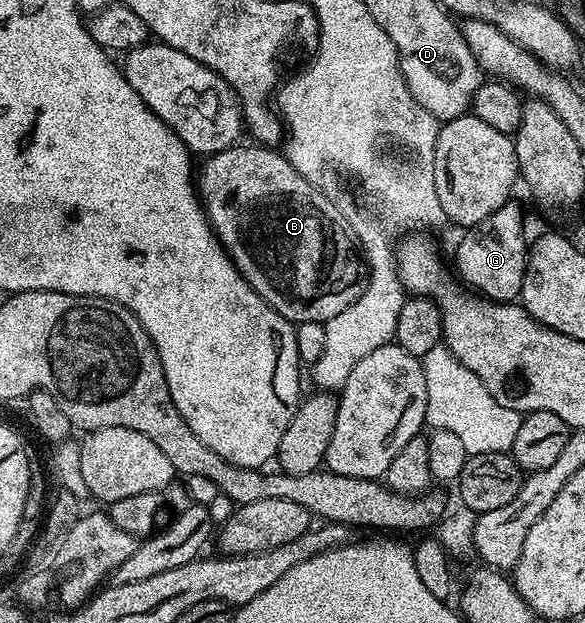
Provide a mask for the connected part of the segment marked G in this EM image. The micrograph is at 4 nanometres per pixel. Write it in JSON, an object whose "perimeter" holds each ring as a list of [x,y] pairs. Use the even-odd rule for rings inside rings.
{"perimeter":[[[516,202],[503,204],[490,218],[467,229],[456,244],[455,275],[461,284],[485,300],[512,302],[522,290],[522,278],[528,268],[529,241],[524,241],[524,212]]]}

